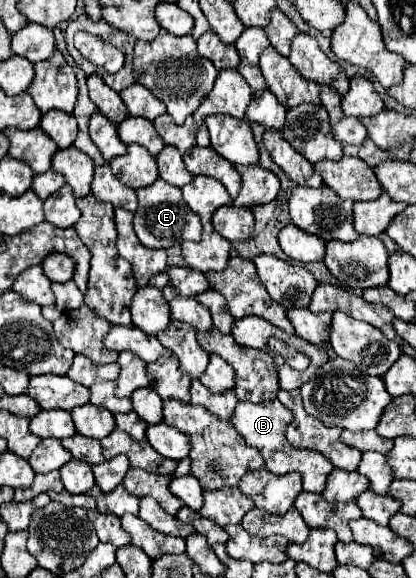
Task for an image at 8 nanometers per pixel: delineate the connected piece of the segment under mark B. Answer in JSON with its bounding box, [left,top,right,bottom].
[232,400,332,494]

